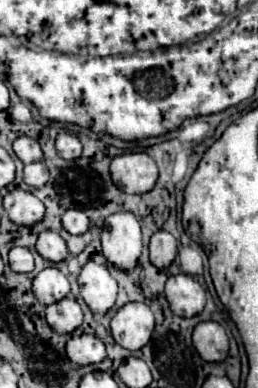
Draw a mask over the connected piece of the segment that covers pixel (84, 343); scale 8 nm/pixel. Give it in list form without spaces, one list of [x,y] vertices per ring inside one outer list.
[[[74,334],[66,346],[68,358],[78,366],[98,364],[106,358],[106,346],[100,338],[90,334]]]

